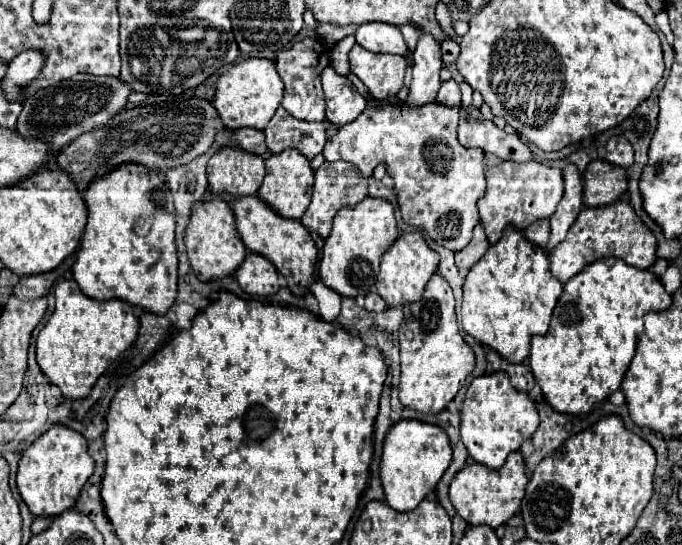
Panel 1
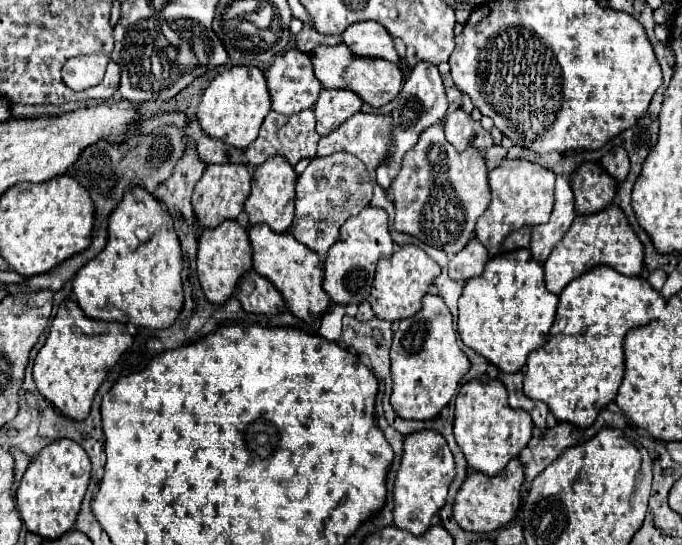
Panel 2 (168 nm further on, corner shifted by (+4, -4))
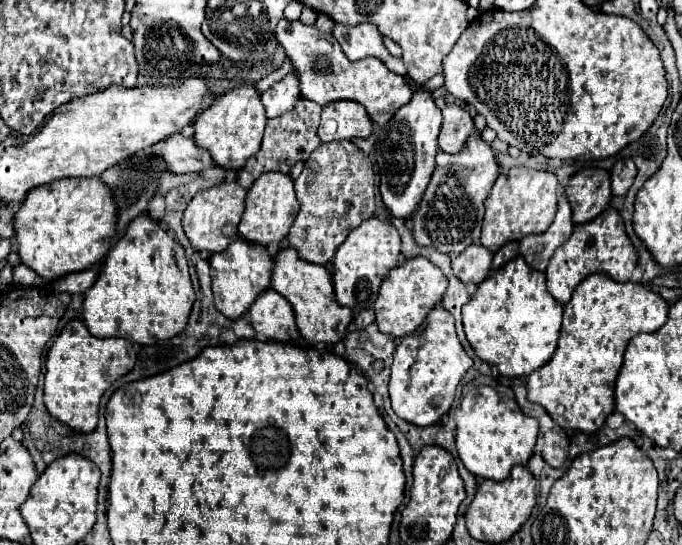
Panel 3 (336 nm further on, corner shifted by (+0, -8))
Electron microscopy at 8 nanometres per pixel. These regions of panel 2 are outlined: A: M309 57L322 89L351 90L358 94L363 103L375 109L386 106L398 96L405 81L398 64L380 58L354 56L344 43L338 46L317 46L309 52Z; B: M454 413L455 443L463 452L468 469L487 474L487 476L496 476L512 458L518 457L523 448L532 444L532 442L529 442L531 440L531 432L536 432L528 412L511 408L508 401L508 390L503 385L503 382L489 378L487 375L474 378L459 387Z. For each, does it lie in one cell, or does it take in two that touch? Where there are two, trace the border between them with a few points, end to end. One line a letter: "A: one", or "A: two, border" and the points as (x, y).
A: one
B: one

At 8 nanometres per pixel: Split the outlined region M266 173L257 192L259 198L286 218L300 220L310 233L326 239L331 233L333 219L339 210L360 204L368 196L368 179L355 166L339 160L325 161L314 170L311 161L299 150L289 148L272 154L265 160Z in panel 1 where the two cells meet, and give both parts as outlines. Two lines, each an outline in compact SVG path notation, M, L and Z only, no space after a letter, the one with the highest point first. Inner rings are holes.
M289 148L269 156L265 160L265 168L266 173L257 192L259 198L283 217L300 220L311 202L313 193L314 168L311 167L311 161L299 150Z
M339 160L337 162L325 161L320 168L314 170L314 186L311 202L301 216L300 222L310 233L318 234L326 239L331 233L333 219L339 210L360 204L368 196L368 179L357 171L355 166Z

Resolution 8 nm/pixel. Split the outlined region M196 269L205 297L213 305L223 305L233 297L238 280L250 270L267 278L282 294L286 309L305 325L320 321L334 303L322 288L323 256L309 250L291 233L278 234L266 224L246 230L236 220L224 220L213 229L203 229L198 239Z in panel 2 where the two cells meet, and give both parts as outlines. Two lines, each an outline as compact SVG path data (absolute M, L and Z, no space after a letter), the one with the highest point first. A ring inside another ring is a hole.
M224 220L222 224L213 229L203 229L201 237L198 239L198 252L196 255L196 269L199 282L207 301L213 305L225 304L231 296L234 296L238 280L246 272L253 269L253 247L248 236L248 230L242 228L236 220Z
M266 224L250 226L248 236L253 247L253 271L264 276L279 290L288 309L298 320L310 325L323 317L334 303L322 288L324 279L323 256L309 250L289 232L278 234Z

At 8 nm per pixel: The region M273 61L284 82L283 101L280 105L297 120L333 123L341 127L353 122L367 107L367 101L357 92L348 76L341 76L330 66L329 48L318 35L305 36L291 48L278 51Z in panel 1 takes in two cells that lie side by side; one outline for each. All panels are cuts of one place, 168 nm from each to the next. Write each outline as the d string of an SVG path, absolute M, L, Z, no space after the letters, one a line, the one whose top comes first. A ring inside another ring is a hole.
M318 35L305 36L301 42L293 44L291 48L278 51L273 61L284 82L281 107L297 120L327 123L326 103L320 79L321 71L330 65L329 48L326 47L326 43L321 41Z
M327 66L320 74L321 86L326 103L327 123L341 127L353 122L365 107L367 101L357 92L357 88L348 76L341 76Z

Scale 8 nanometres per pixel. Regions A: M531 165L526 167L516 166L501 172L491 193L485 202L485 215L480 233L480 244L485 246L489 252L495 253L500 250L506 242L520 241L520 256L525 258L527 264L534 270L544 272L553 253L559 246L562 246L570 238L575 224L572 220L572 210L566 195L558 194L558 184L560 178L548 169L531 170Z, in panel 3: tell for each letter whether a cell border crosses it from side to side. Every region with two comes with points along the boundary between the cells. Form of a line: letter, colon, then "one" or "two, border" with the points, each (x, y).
A: two, border (558, 194), (556, 211), (546, 229), (540, 233), (527, 235), (519, 240)

